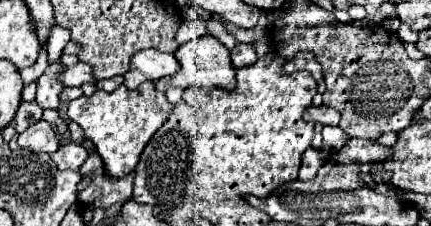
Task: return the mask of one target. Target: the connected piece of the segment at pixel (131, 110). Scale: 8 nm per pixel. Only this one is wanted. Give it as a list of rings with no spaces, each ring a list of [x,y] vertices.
[[[145,82],[145,86],[139,86],[137,90],[127,90],[127,86],[121,84],[113,92],[95,90],[89,98],[81,96],[77,100],[71,100],[67,116],[77,122],[85,138],[95,144],[99,156],[103,158],[107,174],[125,176],[137,166],[141,150],[157,132],[157,128],[169,118],[171,110],[173,104],[167,100],[165,92],[159,92],[153,82]]]

